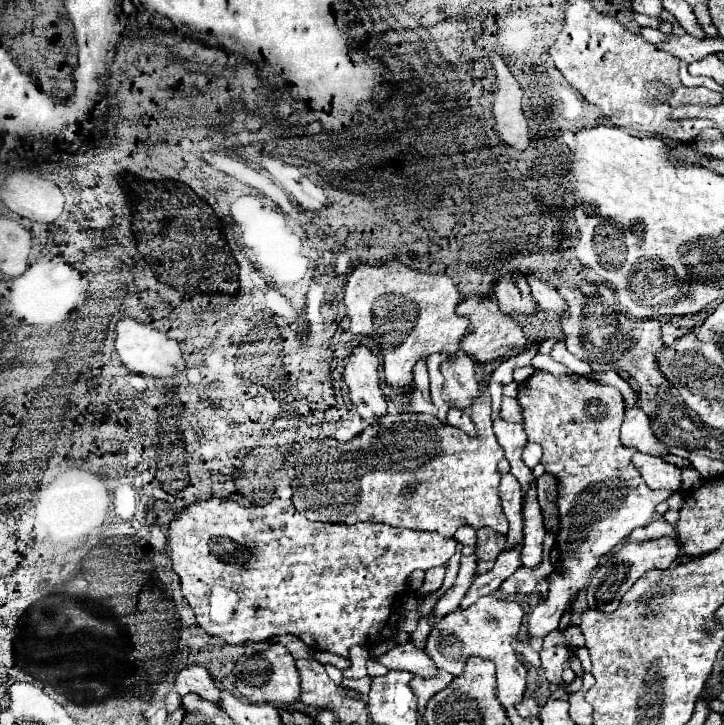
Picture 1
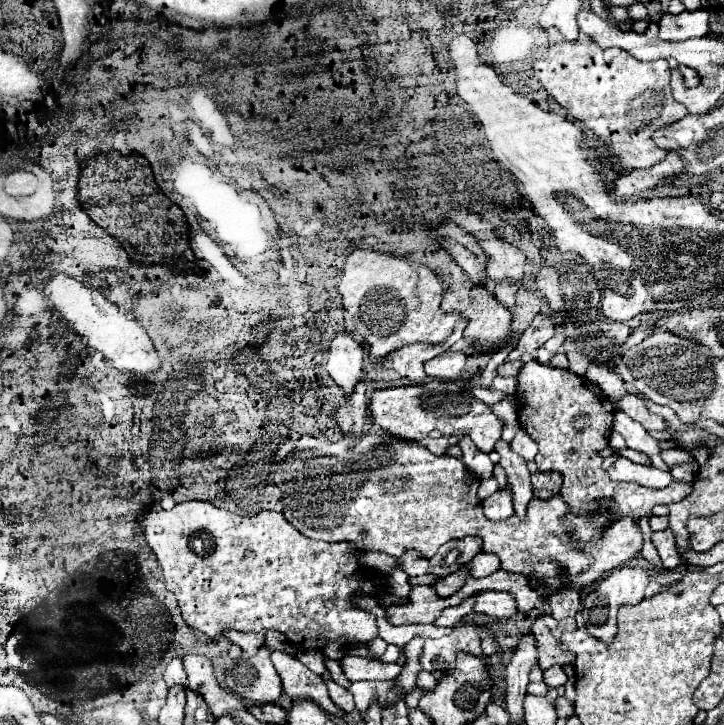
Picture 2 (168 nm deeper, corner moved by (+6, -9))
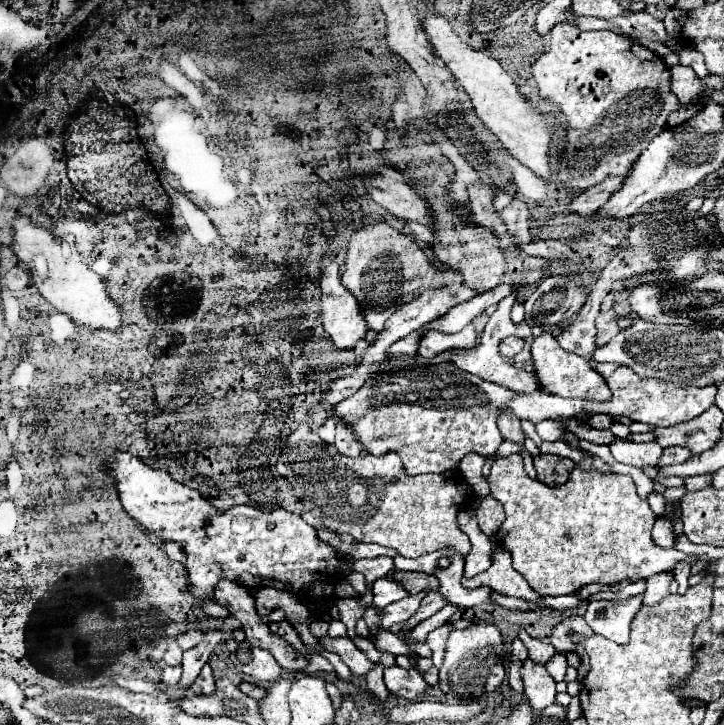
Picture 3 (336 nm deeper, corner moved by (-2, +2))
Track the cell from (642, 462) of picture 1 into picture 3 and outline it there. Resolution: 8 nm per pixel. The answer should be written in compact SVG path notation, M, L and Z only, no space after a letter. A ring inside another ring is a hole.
M618 439L618 441L610 443L610 449L612 449L612 455L616 461L634 465L640 469L644 465L656 467L662 457L662 447L658 443L634 443L628 439Z

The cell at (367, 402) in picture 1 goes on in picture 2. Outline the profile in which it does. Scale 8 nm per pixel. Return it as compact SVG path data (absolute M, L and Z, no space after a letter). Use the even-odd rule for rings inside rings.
M350 330L334 334L328 344L326 370L346 396L352 394L354 386L362 380L362 358L364 348Z

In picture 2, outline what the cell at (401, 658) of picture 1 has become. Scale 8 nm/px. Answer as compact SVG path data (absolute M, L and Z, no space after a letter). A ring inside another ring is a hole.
M344 654L340 660L342 672L350 682L358 680L392 680L400 674L398 664L384 664L374 658L362 658L362 656L350 656Z

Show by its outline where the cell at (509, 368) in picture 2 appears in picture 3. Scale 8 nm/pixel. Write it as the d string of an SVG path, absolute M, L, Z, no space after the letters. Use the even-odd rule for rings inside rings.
M508 337L502 341L502 355L506 359L514 359L524 347L524 339L518 339L518 337Z

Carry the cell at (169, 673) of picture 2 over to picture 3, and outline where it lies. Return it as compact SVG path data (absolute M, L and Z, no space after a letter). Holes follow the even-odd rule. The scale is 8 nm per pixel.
M172 641L168 645L168 651L164 653L164 663L172 665L172 667L176 667L176 665L182 663L182 649L180 649L180 645L176 641Z

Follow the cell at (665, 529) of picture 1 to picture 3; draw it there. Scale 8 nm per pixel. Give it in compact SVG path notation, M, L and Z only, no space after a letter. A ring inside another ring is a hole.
M680 561L676 567L674 567L674 575L676 575L676 581L678 581L678 591L684 593L690 585L688 585L688 577L690 577L690 567L686 561Z

